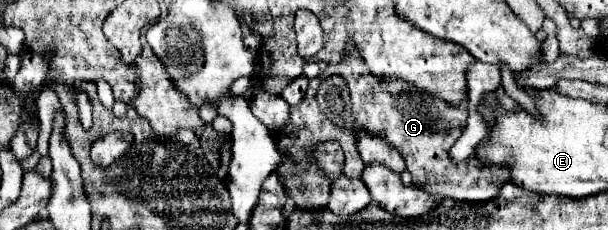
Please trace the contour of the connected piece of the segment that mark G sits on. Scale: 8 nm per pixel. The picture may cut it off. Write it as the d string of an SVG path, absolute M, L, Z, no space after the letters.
M352 42L348 44L348 56L340 64L330 64L328 72L330 76L338 74L346 80L352 98L352 116L358 126L398 148L416 188L444 198L484 202L496 198L498 192L488 190L488 186L480 186L480 182L508 182L508 170L504 168L482 166L474 158L460 162L458 166L450 162L448 150L460 138L466 126L466 104L446 104L444 100L424 94L402 80L378 80L366 70L364 60L360 60L360 54L354 50Z

